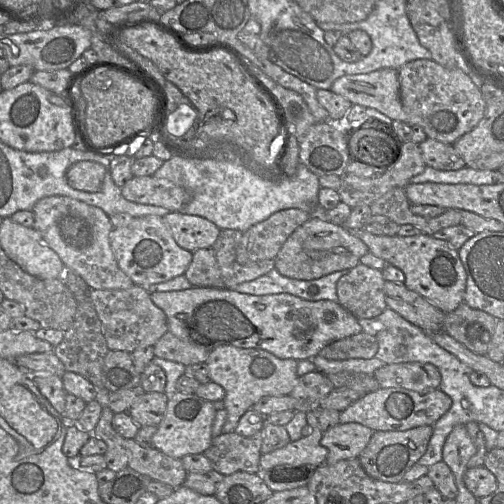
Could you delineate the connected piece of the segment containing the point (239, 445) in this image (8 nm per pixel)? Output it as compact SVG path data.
M261 431L250 437L235 432L221 433L212 439L203 454L211 462L212 470L224 476L239 471L257 473L261 446Z

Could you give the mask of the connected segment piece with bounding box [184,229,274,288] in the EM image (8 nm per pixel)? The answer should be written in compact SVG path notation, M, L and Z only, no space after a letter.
M220 229L217 240L209 247L195 250L190 265L184 273L192 286L231 288L236 284L254 280L274 268L274 259L265 259L247 265L239 264L236 252L243 232L235 229Z

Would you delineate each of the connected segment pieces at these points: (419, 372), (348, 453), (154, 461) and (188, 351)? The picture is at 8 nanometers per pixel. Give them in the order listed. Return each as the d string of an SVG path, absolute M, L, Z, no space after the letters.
M430 363L386 364L373 374L381 388L405 388L413 391L438 389L439 370Z
M339 423L323 432L320 444L328 450L324 464L358 458L374 431L359 423Z
M123 438L128 456L128 467L152 480L178 488L183 485L187 471L181 459L175 459L154 447L142 447L134 438Z
M167 331L153 346L156 357L181 363L185 366L205 363L209 353L203 348L187 343Z

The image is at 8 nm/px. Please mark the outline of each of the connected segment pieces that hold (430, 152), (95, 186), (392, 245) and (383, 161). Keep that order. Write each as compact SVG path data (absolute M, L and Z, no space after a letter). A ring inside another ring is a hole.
M427 137L418 144L426 166L438 170L459 170L465 165L459 153L450 144Z
M79 161L66 171L67 183L74 189L84 192L98 192L102 189L105 167L96 161Z
M363 229L349 231L362 240L373 255L400 269L405 277L403 284L423 296L444 314L463 302L467 275L458 252L446 241L425 233L403 237L374 235Z
M374 117L350 124L356 127L350 137L350 159L379 168L382 173L398 160L403 142L391 124Z

